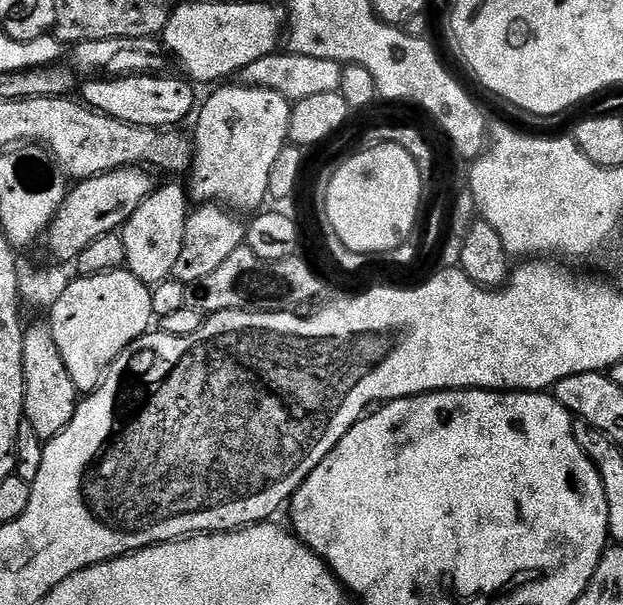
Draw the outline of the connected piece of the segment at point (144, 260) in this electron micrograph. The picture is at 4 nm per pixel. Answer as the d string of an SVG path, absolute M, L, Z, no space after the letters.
M159 185L152 191L148 200L144 200L144 204L132 212L120 231L126 253L125 269L147 284L167 281L176 268L180 248L184 248L184 228L191 209L187 191L183 187L181 190L178 186Z

